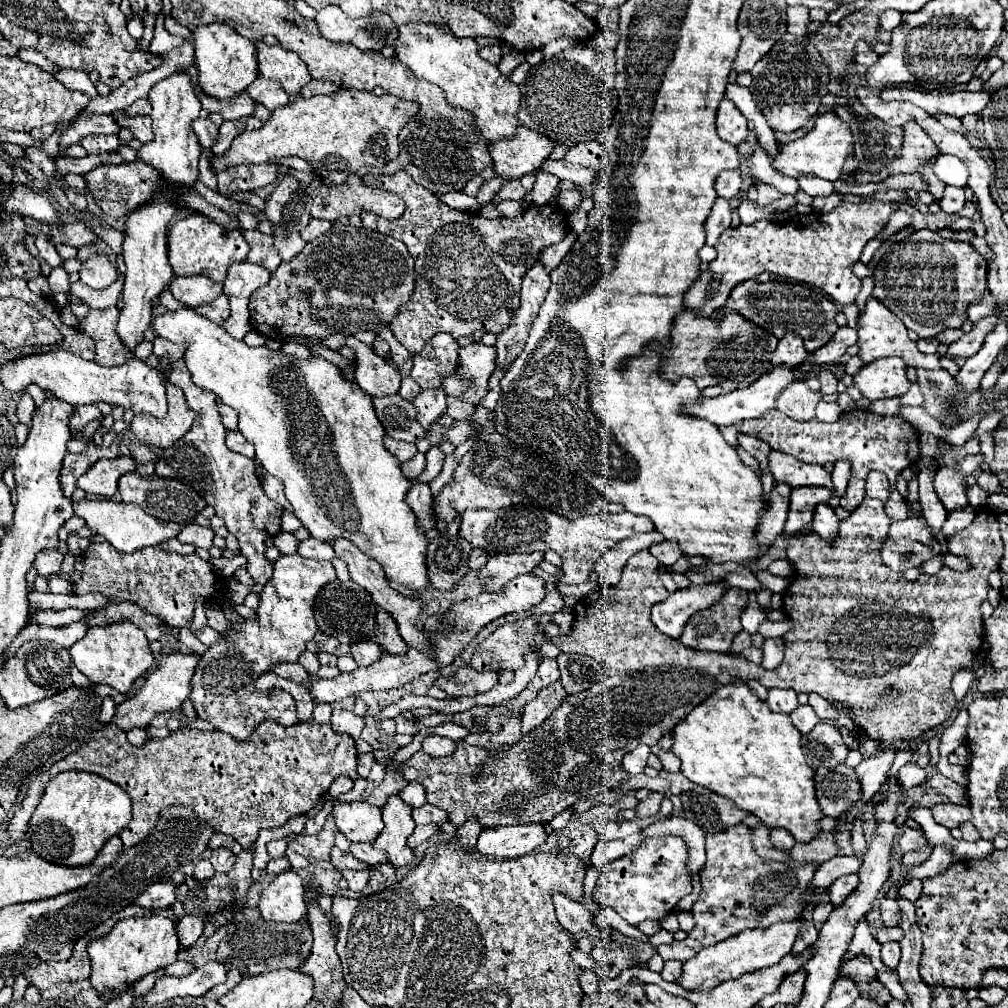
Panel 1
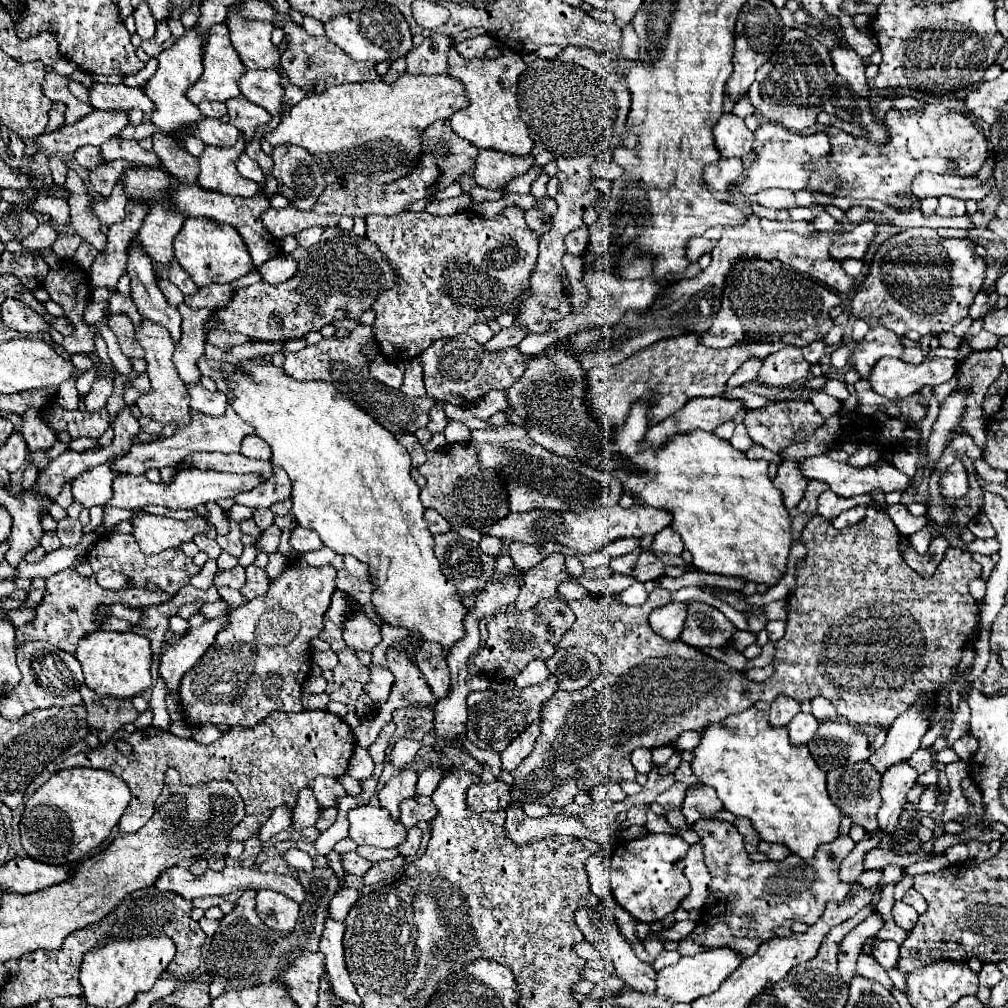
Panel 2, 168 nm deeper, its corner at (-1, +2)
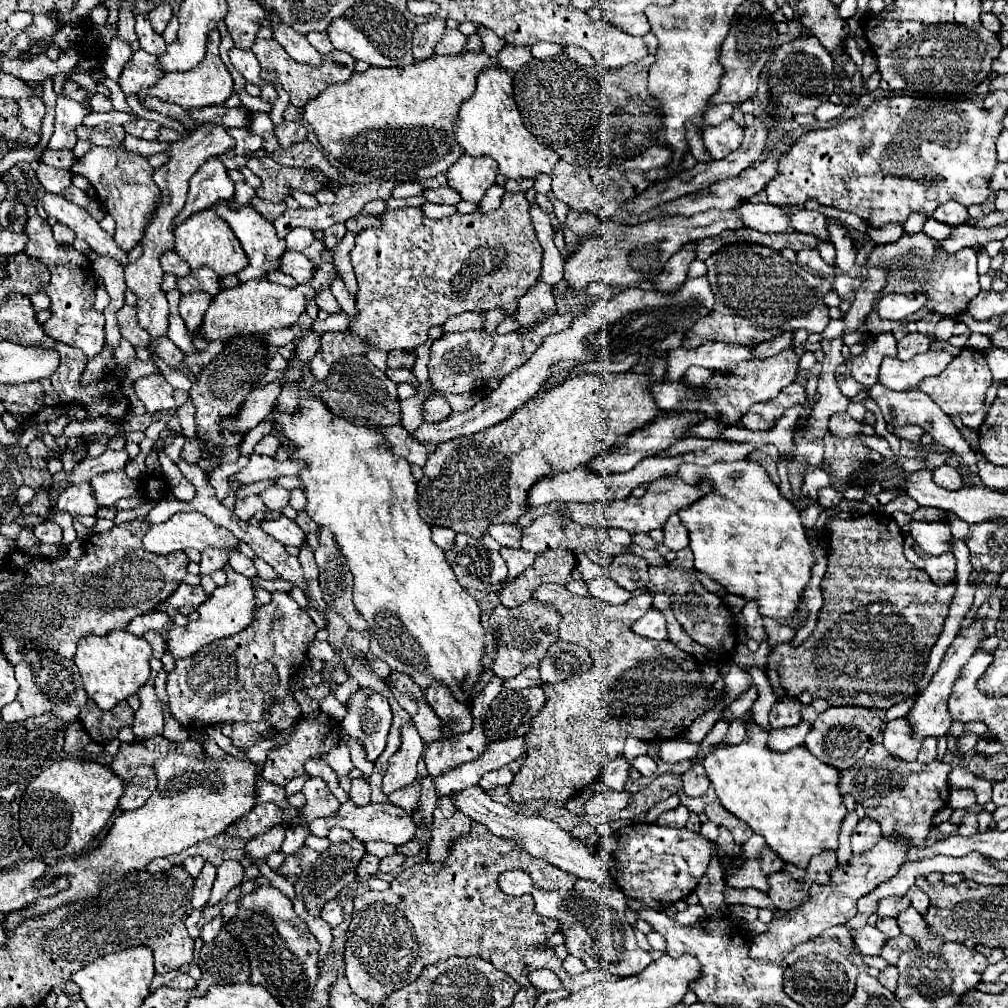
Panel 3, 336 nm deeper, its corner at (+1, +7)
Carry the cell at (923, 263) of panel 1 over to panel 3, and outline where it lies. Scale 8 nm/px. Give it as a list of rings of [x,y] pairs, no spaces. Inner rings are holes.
[[[904,232],[892,244],[876,244],[862,266],[862,276],[868,276],[872,268],[884,268],[888,272],[888,284],[884,292],[900,292],[900,294],[916,294],[928,292],[928,312],[936,312],[940,316],[956,318],[964,312],[970,300],[980,292],[978,272],[976,272],[976,250],[962,248],[954,254],[948,254],[938,242],[930,242],[932,238],[924,232],[908,234]]]

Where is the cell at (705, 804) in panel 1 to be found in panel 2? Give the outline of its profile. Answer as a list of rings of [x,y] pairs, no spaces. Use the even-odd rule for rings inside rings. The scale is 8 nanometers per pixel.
[[[700,785],[700,787],[690,787],[686,791],[682,813],[690,827],[698,819],[710,819],[710,815],[714,815],[718,811],[722,811],[722,801],[718,799],[718,795],[712,787]]]

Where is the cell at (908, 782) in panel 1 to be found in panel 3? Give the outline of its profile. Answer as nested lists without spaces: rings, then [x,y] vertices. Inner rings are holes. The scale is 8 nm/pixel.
[[[926,738],[926,740],[922,740],[922,748],[920,748],[920,752],[918,752],[918,760],[924,762],[924,764],[928,764],[928,762],[932,762],[934,758],[936,758],[936,738]]]

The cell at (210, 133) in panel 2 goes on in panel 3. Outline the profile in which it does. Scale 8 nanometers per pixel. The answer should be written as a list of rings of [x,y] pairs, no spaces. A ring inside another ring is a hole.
[[[230,128],[228,134],[236,142],[234,150],[236,150],[238,156],[248,156],[248,154],[254,154],[256,150],[262,148],[262,138],[258,138],[256,134],[248,132],[248,128]]]

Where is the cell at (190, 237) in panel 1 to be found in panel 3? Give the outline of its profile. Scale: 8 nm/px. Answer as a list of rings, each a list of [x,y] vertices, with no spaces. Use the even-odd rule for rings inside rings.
[[[212,208],[196,212],[192,218],[176,226],[176,254],[186,260],[192,270],[210,266],[220,278],[234,276],[248,266],[248,258],[240,246],[240,240],[232,234],[232,228],[220,216],[216,216]]]

